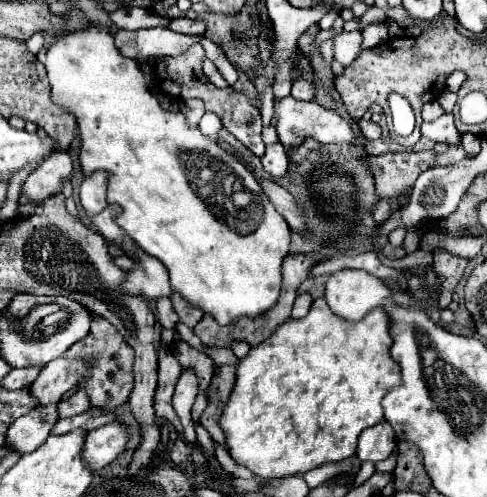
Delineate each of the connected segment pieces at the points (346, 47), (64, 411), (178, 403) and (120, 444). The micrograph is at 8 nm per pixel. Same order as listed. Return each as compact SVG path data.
M358 30L346 32L343 31L334 37L334 58L342 66L350 66L360 50L362 44L362 32Z
M76 390L70 398L58 402L60 418L70 418L70 416L82 414L82 412L86 412L88 408L90 408L90 404L88 404L88 394L84 394L84 390Z
M184 370L178 384L176 384L176 394L174 394L174 410L182 420L184 426L184 436L188 442L196 442L196 430L194 422L190 418L190 408L194 404L194 398L198 394L198 380L190 370Z
M110 422L108 426L96 428L88 432L88 440L84 444L84 460L96 472L116 460L130 440L130 428L124 422Z

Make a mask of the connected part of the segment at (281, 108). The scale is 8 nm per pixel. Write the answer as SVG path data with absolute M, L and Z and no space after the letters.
M292 96L278 98L278 100L274 100L274 112L278 116L278 122L276 122L278 138L286 146L286 150L290 150L290 146L302 144L302 140L310 138L310 136L314 140L322 142L322 144L344 144L344 142L352 144L354 142L354 134L352 134L348 122L342 120L336 112L322 108L314 100L312 102L300 102L300 100L292 98Z

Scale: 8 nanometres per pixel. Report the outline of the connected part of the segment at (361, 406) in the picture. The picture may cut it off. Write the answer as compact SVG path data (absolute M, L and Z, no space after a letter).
M316 298L308 316L302 320L294 320L288 318L282 326L276 328L276 332L262 342L260 346L252 348L248 352L248 356L244 356L240 360L238 372L236 372L236 384L232 390L232 396L224 408L224 414L220 418L220 426L226 434L228 440L228 448L230 448L230 456L238 462L248 466L256 476L260 478L286 478L286 476L296 476L296 474L304 474L312 468L318 468L326 462L342 462L346 458L352 458L356 454L356 440L360 436L360 432L364 428L370 428L378 422L384 420L384 410L380 406L384 394L388 394L388 390L392 390L394 386L400 386L400 368L396 366L396 362L392 362L390 358L390 348L392 348L392 334L388 330L390 322L388 316L384 314L384 310L376 308L370 314L366 314L362 320L358 322L348 322L344 318L340 318L338 314L332 314L332 310L328 310L328 304L324 302L324 298Z

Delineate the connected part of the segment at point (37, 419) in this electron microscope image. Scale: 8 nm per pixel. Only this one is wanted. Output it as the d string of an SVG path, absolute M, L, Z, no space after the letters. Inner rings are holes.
M36 406L32 412L18 418L10 426L6 434L6 444L12 444L12 448L16 452L20 450L22 454L34 452L50 436L56 420L56 406Z

